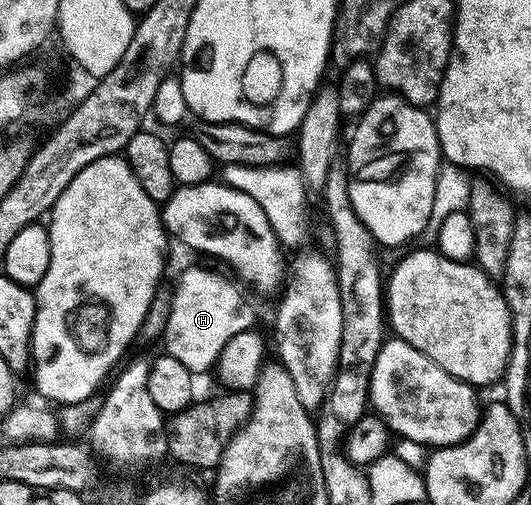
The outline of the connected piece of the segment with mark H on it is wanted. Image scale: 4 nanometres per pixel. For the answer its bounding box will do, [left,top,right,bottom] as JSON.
[162,268,255,374]

